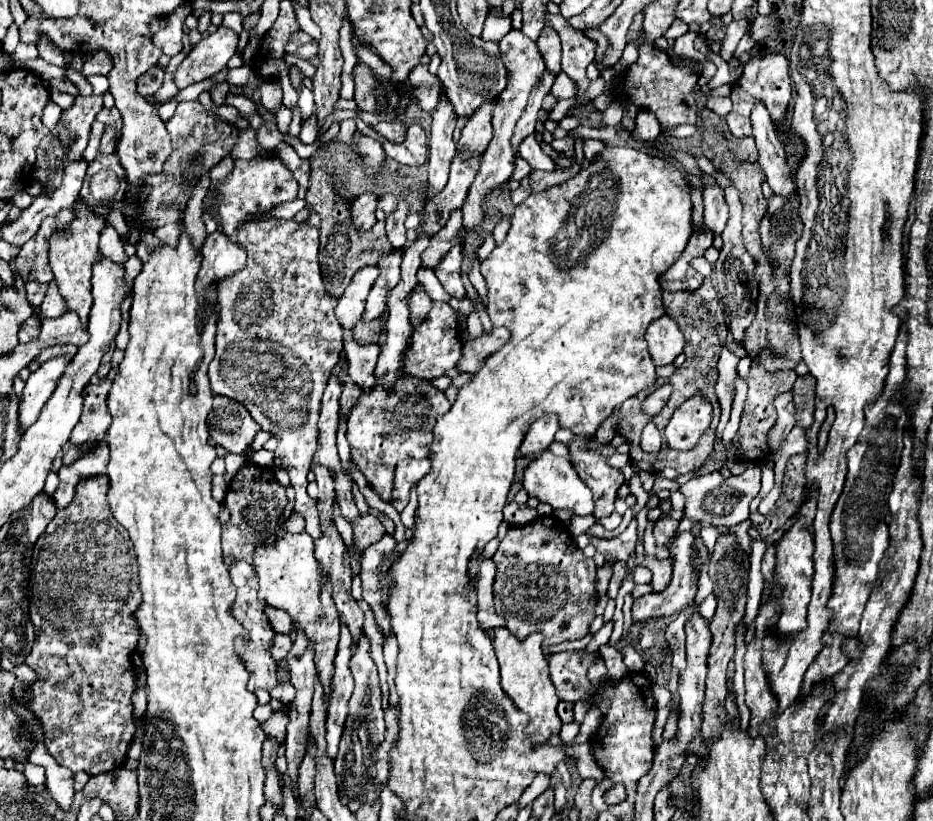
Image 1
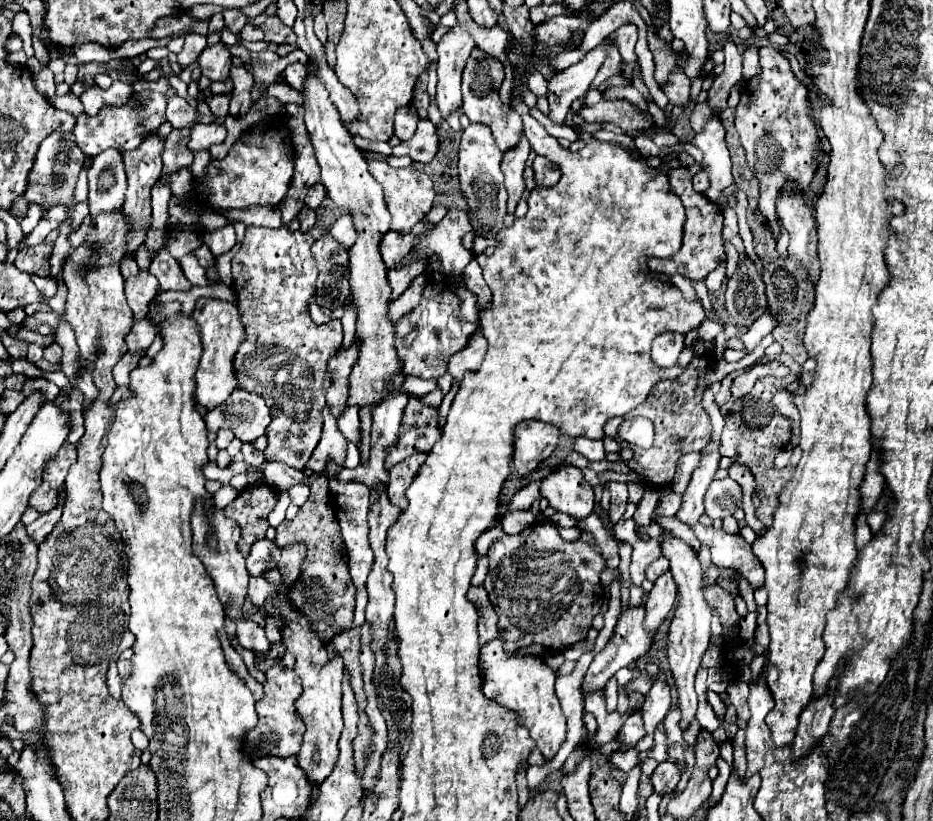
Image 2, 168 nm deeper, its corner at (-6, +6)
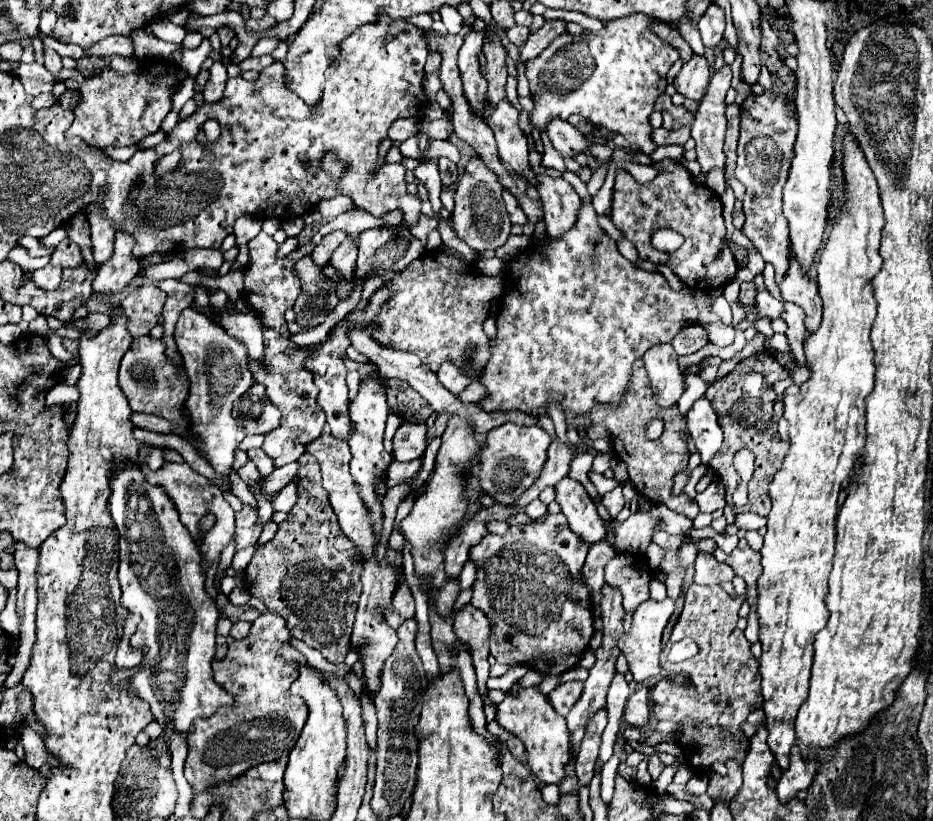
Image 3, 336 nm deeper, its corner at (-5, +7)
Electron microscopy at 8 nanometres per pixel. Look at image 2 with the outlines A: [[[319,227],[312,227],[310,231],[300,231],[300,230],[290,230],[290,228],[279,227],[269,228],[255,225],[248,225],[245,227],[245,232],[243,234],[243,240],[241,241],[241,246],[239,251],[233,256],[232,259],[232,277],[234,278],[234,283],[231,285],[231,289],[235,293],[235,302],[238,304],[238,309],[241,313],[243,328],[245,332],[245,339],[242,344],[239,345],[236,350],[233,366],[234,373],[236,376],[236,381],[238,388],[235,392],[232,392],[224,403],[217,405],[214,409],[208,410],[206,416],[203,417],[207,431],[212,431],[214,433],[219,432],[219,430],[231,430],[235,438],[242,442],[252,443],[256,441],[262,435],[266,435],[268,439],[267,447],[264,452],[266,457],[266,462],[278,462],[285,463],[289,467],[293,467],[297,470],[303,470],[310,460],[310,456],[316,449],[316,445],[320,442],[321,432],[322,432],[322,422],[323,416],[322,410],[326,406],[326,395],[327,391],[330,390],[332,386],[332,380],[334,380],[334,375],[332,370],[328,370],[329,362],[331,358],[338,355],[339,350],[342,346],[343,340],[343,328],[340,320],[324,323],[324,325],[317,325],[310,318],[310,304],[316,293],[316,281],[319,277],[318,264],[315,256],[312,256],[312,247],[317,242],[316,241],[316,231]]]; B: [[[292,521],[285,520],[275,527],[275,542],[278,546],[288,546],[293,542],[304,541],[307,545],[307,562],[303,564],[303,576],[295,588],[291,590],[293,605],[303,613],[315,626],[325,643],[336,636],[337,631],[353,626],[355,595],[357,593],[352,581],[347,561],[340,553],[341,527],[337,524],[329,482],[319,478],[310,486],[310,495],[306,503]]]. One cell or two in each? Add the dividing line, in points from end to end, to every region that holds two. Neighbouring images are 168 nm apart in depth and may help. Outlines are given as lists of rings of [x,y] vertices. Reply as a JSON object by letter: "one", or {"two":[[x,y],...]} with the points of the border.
{"A":{"two":[[238,388],[255,392],[268,407],[271,421],[264,431],[265,434]]},"B":"one"}

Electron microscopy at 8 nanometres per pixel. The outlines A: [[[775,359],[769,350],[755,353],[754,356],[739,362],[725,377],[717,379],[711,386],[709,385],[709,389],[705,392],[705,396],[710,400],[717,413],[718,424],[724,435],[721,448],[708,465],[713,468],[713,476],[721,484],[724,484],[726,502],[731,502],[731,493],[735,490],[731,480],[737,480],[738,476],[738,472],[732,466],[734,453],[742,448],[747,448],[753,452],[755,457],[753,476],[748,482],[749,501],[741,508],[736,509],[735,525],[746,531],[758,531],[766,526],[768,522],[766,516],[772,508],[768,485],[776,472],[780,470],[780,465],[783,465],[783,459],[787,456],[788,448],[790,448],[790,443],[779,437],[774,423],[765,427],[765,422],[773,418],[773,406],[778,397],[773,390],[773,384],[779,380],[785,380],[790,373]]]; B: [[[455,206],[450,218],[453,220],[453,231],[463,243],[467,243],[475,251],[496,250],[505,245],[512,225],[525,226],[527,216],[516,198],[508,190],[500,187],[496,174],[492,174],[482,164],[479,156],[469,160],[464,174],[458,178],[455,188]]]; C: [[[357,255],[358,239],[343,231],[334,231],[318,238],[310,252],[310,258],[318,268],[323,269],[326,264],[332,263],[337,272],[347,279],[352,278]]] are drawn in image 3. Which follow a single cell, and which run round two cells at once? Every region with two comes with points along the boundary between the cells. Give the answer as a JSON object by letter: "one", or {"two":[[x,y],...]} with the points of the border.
{"A":{"two":[[737,512],[748,510],[765,516]]},"B":{"two":[[503,189],[501,193],[503,206],[506,209],[507,218],[511,225]]},"C":{"two":[[347,235],[332,252],[329,258],[330,262]]}}

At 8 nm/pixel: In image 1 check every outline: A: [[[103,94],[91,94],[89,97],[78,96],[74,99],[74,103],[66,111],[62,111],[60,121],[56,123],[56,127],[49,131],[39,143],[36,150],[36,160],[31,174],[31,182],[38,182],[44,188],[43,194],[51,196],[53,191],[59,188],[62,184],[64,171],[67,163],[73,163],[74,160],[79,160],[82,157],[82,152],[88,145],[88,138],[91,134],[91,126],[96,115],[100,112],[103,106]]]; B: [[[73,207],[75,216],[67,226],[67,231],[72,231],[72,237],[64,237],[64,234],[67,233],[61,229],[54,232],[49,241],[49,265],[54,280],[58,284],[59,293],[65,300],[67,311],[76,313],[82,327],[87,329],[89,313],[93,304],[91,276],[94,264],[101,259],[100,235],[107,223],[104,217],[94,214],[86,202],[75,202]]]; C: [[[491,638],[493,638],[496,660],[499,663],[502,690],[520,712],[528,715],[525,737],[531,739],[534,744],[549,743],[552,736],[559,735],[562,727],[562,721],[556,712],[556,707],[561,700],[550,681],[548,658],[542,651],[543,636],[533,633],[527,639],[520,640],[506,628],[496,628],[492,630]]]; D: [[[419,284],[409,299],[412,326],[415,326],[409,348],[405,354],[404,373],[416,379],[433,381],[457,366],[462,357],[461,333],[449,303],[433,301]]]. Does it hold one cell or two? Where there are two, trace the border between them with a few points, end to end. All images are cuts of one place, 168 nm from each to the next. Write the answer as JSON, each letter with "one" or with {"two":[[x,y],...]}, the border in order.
{"A":"one","B":"one","C":"one","D":{"two":[[433,301],[425,316],[415,326]]}}

